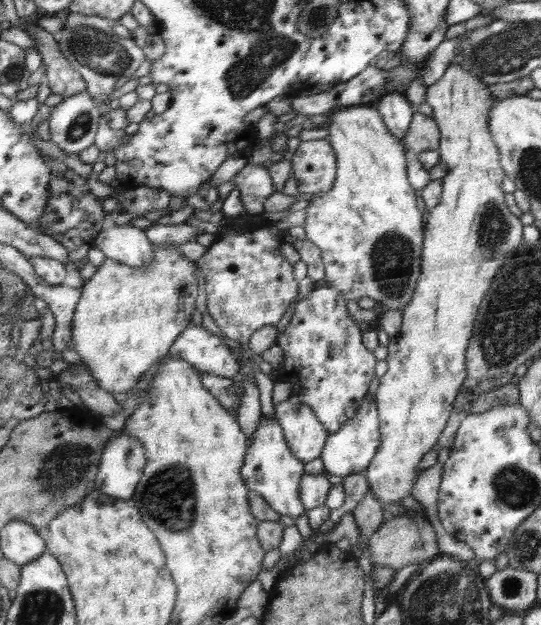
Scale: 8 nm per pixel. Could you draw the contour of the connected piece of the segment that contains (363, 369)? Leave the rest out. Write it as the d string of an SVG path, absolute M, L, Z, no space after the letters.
M332 286L321 287L298 301L289 325L276 339L284 357L276 380L291 383L292 396L312 406L330 435L359 411L377 363L372 350L361 343L361 329L349 317L347 301L341 293Z

